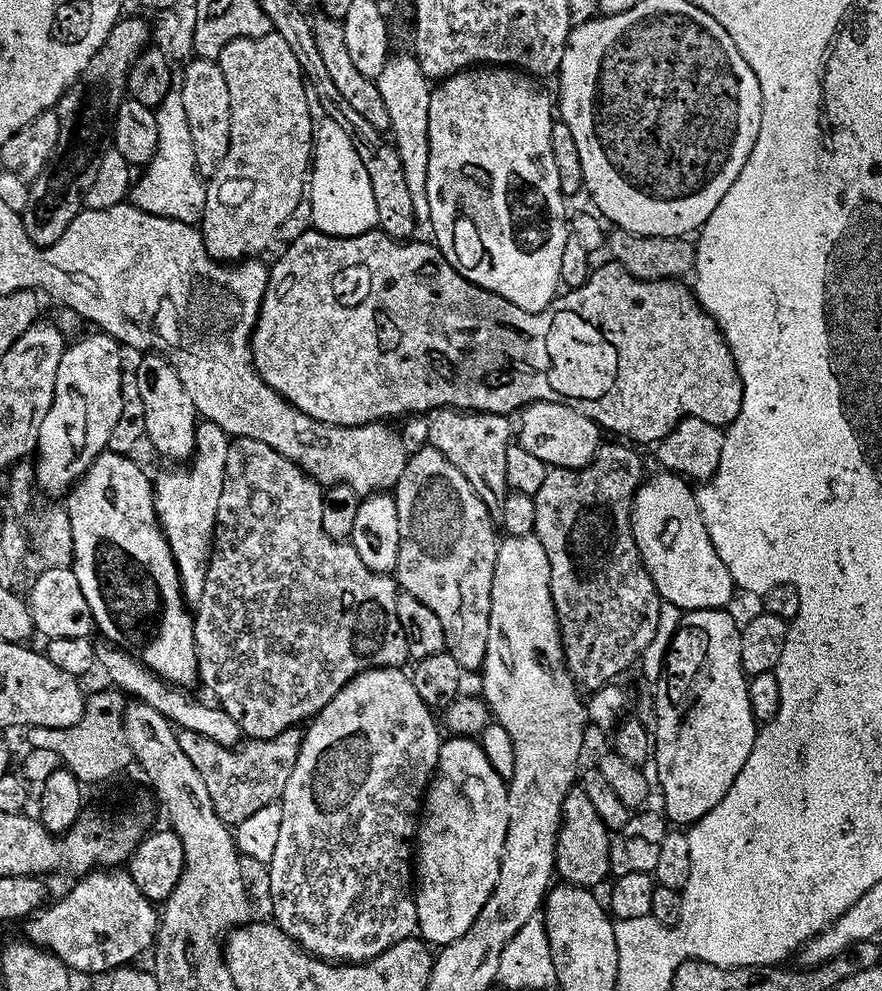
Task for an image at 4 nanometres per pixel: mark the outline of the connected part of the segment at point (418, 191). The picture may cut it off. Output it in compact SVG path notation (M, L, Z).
M393 55L389 59L386 70L378 81L382 102L386 102L386 110L392 123L391 135L396 135L394 145L397 154L405 164L407 185L413 195L415 223L431 225L430 198L428 197L428 175L430 174L430 142L428 127L430 126L430 102L432 101L433 85L422 74L422 66L416 61L415 55Z

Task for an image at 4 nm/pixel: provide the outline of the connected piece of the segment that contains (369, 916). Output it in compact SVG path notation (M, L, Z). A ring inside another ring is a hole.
M372 668L351 680L336 695L334 702L330 702L330 706L322 709L320 715L311 721L312 729L304 736L300 758L282 797L284 829L278 850L274 852L274 858L267 869L268 880L272 883L272 912L276 915L274 920L287 936L298 941L307 952L334 964L367 964L369 960L377 960L395 944L413 939L420 926L416 905L418 892L414 884L412 888L412 868L414 872L414 853L418 848L422 809L440 766L442 739L440 740L440 728L436 725L437 713L428 708L426 702L422 702L422 694L418 694L412 676L406 673L399 668Z

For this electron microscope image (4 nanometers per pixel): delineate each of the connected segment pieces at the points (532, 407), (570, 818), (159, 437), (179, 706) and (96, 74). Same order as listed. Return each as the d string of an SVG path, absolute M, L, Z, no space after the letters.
M529 404L523 409L522 417L524 421L518 424L518 443L534 458L542 458L542 462L555 468L581 469L587 468L596 459L601 447L602 429L599 424L595 424L590 418L586 418L576 408L569 408L567 404Z
M583 787L573 788L568 795L568 802L564 806L564 819L560 830L560 842L556 845L556 870L559 879L564 884L575 884L578 888L595 889L595 884L600 884L608 876L612 868L612 848L608 845L610 830L600 821L600 815L594 810L590 798L586 795Z
M145 355L146 358L136 368L140 395L144 402L148 442L158 453L168 458L189 461L196 452L199 412L182 385L175 365L165 355L150 355Z
M112 646L107 650L109 652L101 651L99 653L98 664L102 672L104 668L105 674L116 683L113 685L119 691L129 697L136 696L132 698L137 698L143 704L149 704L151 708L158 710L158 714L165 716L177 729L202 734L206 738L218 742L218 746L226 746L233 750L241 747L242 741L245 739L244 732L238 726L238 722L234 722L234 718L230 718L230 714L226 714L223 708L219 706L211 708L210 705L195 700L191 691L177 688L175 684L166 683L161 676L153 674L146 665L124 649Z
M127 20L114 26L110 38L106 38L100 51L103 59L97 58L90 66L86 66L86 70L78 77L73 88L64 95L63 100L54 109L60 123L60 146L54 160L54 169L56 168L56 176L60 180L84 180L85 185L92 184L98 178L98 172L102 170L102 158L106 158L106 154L113 151L116 115L128 96L128 75L138 57L148 50L154 40L152 28L146 21Z

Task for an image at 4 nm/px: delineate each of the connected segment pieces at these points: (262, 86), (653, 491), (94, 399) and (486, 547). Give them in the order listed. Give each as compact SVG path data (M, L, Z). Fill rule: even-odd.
M277 34L267 36L261 40L236 40L230 42L230 46L221 48L218 63L222 74L226 74L226 86L230 86L230 106L232 107L232 125L230 134L230 150L228 157L219 161L216 172L216 181L211 181L208 194L208 204L204 207L202 217L202 231L204 233L204 244L208 252L216 260L221 262L243 262L249 258L263 257L263 252L272 244L272 239L276 236L276 231L295 214L300 208L300 203L305 203L306 189L310 184L310 173L314 159L314 123L312 124L313 101L310 99L310 88L305 81L303 68L298 64L298 58L294 56L294 51L286 44L286 40Z
M661 474L647 481L637 493L635 528L644 564L652 575L662 601L689 612L719 612L738 595L726 562L718 554L704 521L693 485L681 475Z
M95 335L73 348L71 345L62 358L54 406L40 431L40 461L34 464L41 493L67 497L91 470L93 462L109 451L111 435L123 417L122 376L126 363L122 345L108 335Z
M424 446L424 449L422 449L417 456L415 453L415 455L409 459L406 474L395 489L394 500L394 510L400 518L400 533L404 539L404 544L400 548L400 561L394 573L395 579L398 581L399 587L403 589L407 595L418 598L418 602L422 602L422 606L430 606L430 610L434 610L434 614L438 614L438 622L442 622L442 628L446 630L446 634L448 635L447 651L452 653L452 657L461 664L465 673L479 673L487 660L488 647L490 646L494 570L496 569L498 554L500 553L502 543L501 537L496 537L496 524L492 521L493 509L485 504L483 498L474 490L474 486L470 486L470 482L462 475L460 469L451 464L437 448L431 446Z

